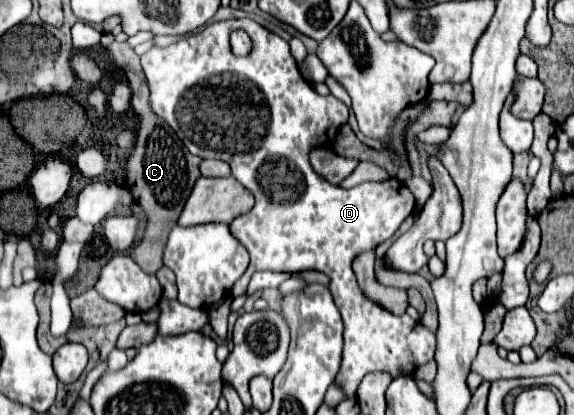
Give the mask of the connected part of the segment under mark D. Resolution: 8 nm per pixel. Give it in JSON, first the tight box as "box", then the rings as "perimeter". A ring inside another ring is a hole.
{"box":[143,18,433,398],"perimeter":[[[249,18],[213,22],[195,36],[187,36],[173,46],[153,48],[143,54],[143,74],[149,84],[149,108],[173,128],[187,150],[199,158],[217,158],[227,162],[231,166],[231,176],[255,196],[255,206],[251,212],[235,218],[229,224],[231,234],[247,248],[251,256],[249,268],[231,288],[233,296],[241,296],[247,290],[249,278],[255,270],[289,274],[319,270],[327,274],[329,290],[345,324],[343,362],[335,378],[335,384],[343,390],[345,398],[355,398],[357,386],[367,372],[383,370],[393,378],[399,378],[433,360],[433,330],[409,316],[393,316],[383,306],[367,298],[357,286],[351,270],[351,262],[359,252],[371,250],[395,234],[401,222],[413,212],[415,198],[409,188],[395,178],[385,182],[363,182],[345,190],[321,180],[321,176],[311,168],[309,152],[315,146],[325,144],[325,140],[335,140],[341,126],[347,124],[349,110],[335,96],[319,96],[311,84],[303,80],[297,62],[289,52],[289,44],[283,38]],[[237,28],[249,32],[253,40],[253,52],[249,56],[233,56],[229,48],[229,34]]]}

